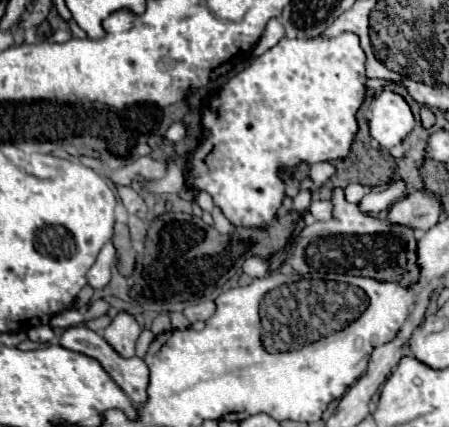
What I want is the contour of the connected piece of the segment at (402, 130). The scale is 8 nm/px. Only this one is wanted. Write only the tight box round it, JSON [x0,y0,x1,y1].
[369,89,415,149]

